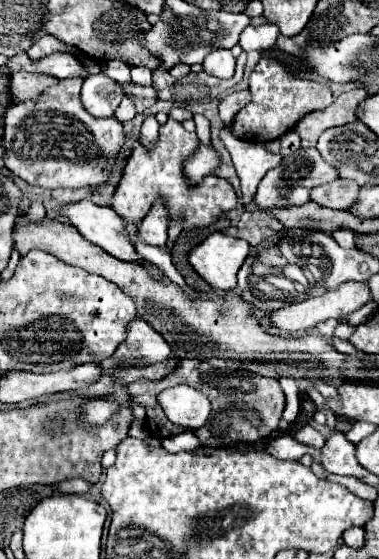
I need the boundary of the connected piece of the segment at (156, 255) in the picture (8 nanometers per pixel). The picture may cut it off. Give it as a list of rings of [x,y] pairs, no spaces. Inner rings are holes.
[[[138,238],[135,248],[142,258],[156,264],[172,282],[179,285],[187,296],[191,299],[197,298],[198,293],[186,285],[184,278],[173,265],[171,249],[168,246],[150,246]]]

